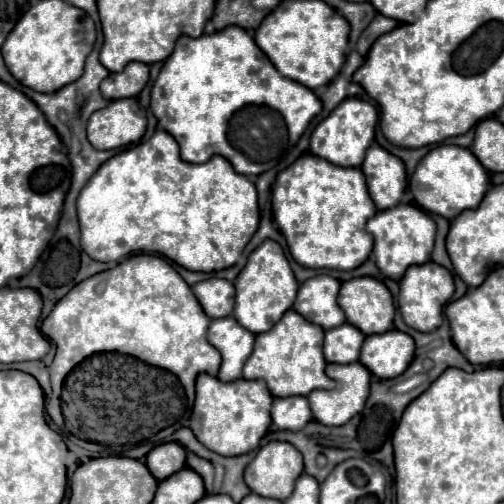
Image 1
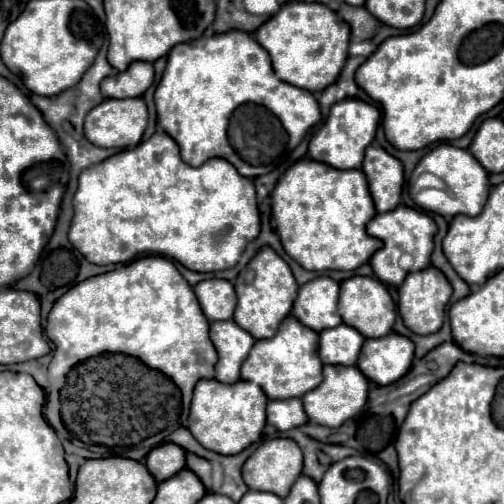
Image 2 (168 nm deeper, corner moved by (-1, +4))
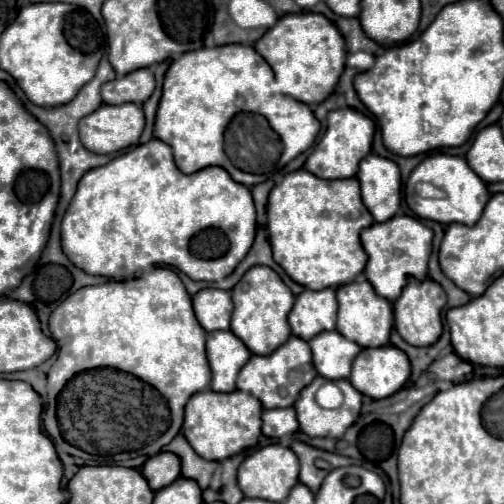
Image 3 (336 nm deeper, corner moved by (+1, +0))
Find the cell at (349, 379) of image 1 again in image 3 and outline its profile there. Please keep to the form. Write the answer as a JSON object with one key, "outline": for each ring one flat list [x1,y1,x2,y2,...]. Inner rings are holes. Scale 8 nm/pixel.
{"outline":[[317,376,309,386,305,386,299,392,299,398,295,400,295,412,299,420,301,432,307,436,325,436,325,438,343,438,345,430,357,420,361,410,361,394,349,384,349,380,337,380,337,386,341,388,345,402,337,410,325,410,315,402,315,392,325,380]]}

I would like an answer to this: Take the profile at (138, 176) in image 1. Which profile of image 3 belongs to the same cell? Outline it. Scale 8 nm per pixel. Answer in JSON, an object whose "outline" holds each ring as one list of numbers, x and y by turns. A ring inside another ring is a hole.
{"outline":[[151,138,147,144,139,144,137,148,113,158,109,164,85,172,85,176,79,180,77,192,75,192,75,196,73,196,69,208,67,208,65,216,63,216,63,222,61,222,61,248,63,248,65,256,77,268,81,268,87,274,95,274,95,276,133,278,137,272,147,270,151,266,173,266,173,268,181,270,183,274,187,274,191,280,215,282,215,280,227,278,237,268,237,264,247,256,247,252,249,252,249,248,253,244,253,238,255,238,255,224,257,224,255,222,255,206,253,206,253,198,251,198,251,190,249,188,245,188,243,184,237,184,223,168,217,168,217,166,203,168,201,172,195,172,191,176,179,172,179,168,173,162,171,148,165,142,161,142,157,138]]}

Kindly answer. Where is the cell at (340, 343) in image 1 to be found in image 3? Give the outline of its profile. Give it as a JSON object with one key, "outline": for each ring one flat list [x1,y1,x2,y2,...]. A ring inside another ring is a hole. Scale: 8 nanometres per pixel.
{"outline":[[337,330,317,334,313,340,309,340,309,348,315,370,327,380,347,380,353,356,361,352,355,342,343,338]]}

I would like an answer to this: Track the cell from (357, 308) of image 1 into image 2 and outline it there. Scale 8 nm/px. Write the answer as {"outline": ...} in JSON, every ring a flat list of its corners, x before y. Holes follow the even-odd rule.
{"outline":[[353,276,345,282,341,282,339,314,345,324,351,324,355,330,363,332,365,338,385,336,387,332,391,332,393,322,397,318,395,302,393,302,389,290,385,288,385,284,379,282,377,278,369,278,369,276]]}

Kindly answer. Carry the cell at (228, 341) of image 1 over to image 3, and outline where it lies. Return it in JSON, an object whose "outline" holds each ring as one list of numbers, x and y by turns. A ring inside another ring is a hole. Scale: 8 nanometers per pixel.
{"outline":[[229,330,209,332,207,334,207,360,213,372,211,390,215,392,233,392,239,370,251,358,247,346]]}

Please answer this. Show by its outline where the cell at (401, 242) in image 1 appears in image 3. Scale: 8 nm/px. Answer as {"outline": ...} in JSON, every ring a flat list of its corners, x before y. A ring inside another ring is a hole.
{"outline":[[393,216,383,224,375,222,369,228,365,228,361,232,361,244,369,256,365,266,365,276,373,284,375,292,379,296,385,296,385,300,395,302,403,286,409,282,409,278,425,280,427,262,431,256,431,240,433,240,433,230,411,216]]}

